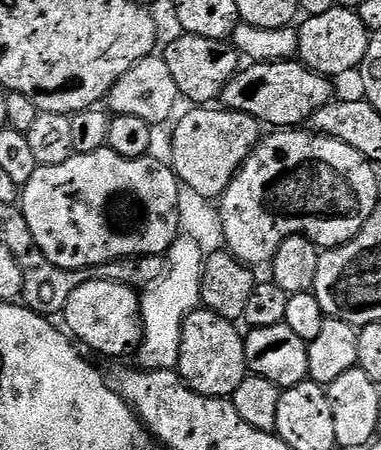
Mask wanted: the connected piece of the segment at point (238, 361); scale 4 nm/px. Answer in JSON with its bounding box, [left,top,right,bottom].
[177,307,248,398]

